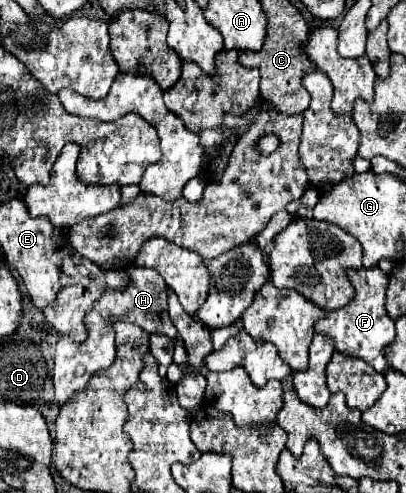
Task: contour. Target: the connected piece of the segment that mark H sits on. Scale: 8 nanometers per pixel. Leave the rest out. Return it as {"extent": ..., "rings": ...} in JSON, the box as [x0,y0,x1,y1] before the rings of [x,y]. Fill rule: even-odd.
{"extent":[54,266,176,406],"rings":[[[128,266],[126,274],[130,276],[130,282],[124,290],[106,290],[100,300],[94,302],[92,310],[86,314],[84,324],[88,328],[88,338],[82,344],[72,342],[68,336],[60,338],[58,344],[54,346],[54,394],[58,406],[66,404],[72,394],[78,394],[86,388],[90,376],[98,372],[100,368],[108,368],[116,356],[116,346],[114,346],[114,328],[112,324],[120,318],[126,318],[138,326],[142,326],[146,332],[158,332],[166,334],[170,338],[176,338],[176,328],[168,318],[168,304],[164,296],[164,280],[160,280],[160,274],[152,272],[150,268],[140,268],[140,266]]]}

